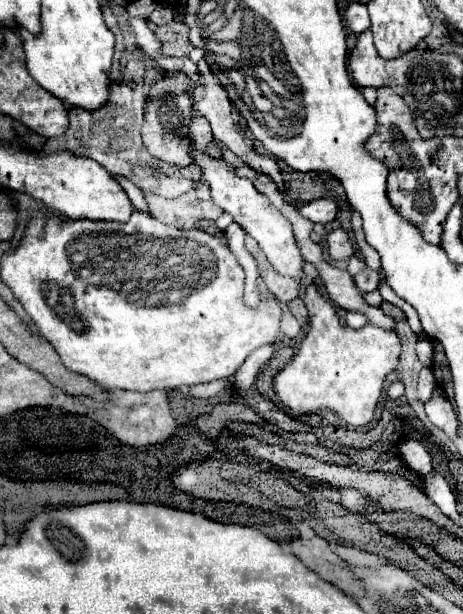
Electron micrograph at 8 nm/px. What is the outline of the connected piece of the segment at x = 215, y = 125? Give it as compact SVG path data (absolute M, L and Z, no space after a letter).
M204 58L198 63L198 72L200 72L200 82L194 86L194 92L192 92L192 98L194 98L194 108L210 122L212 126L212 134L218 142L222 142L226 148L230 148L244 164L248 164L252 170L258 170L258 172L264 172L266 176L270 176L270 180L280 188L280 192L286 192L286 182L282 178L282 172L280 172L280 166L276 162L276 158L272 156L262 156L258 152L254 152L252 148L246 146L242 134L236 130L234 126L234 120L232 120L232 102L228 100L228 94L224 92L222 84L218 82L218 78L212 74L212 70L208 68L208 64Z

